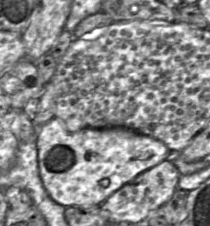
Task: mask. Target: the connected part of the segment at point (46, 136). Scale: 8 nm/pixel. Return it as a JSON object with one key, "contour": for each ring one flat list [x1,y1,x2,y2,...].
{"contour":[[58,118,37,129,39,174,49,196,66,207,100,206,139,174,168,160,170,149,161,141,121,127,68,131]]}

